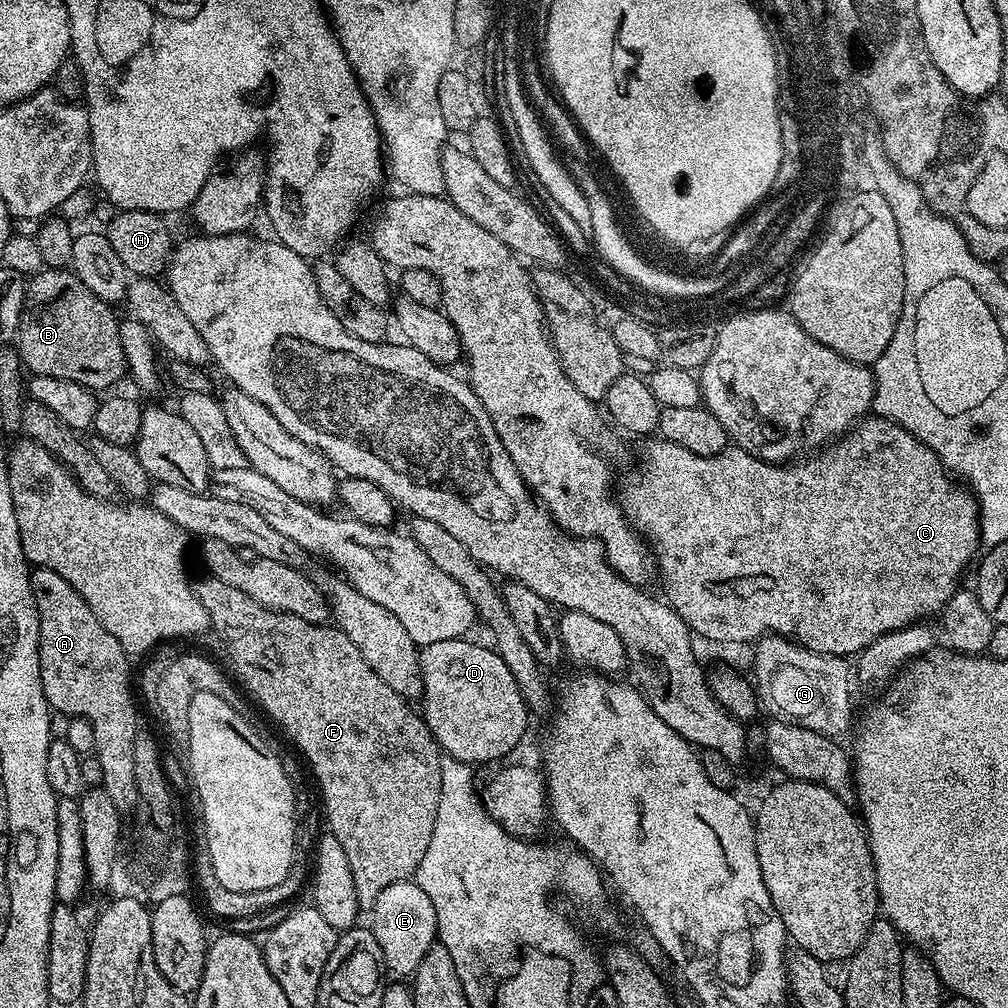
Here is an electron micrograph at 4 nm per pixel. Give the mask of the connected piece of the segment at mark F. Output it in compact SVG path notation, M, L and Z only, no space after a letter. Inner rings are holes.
M197 579L194 587L202 606L206 606L211 631L216 631L224 643L224 652L236 671L235 679L261 713L267 719L269 716L304 755L324 799L327 831L338 838L350 861L361 905L371 906L386 886L413 879L426 846L430 846L434 818L438 818L438 794L442 794L442 753L423 715L370 670L362 650L339 628L311 624L289 612L272 612L242 590L226 586L226 582Z

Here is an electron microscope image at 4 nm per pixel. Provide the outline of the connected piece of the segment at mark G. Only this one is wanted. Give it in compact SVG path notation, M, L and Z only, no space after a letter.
M769 634L767 636L761 636L759 640L755 641L754 648L756 648L756 653L752 656L752 672L756 675L756 680L754 679L754 691L756 693L756 698L761 709L764 708L769 713L767 714L773 720L782 720L785 724L796 724L800 728L805 728L806 730L814 730L818 734L823 736L831 736L833 738L840 738L840 735L849 728L853 723L852 720L852 680L854 684L854 676L848 673L849 661L843 656L831 656L830 654L822 654L821 652L812 652L809 648L802 647L801 644L796 643L795 640L789 640L787 636L782 636L779 634Z

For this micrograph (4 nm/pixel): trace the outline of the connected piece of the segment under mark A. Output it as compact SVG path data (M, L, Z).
M33 567L32 593L38 610L38 626L40 627L40 673L42 674L42 690L48 699L52 712L65 712L70 717L85 716L94 726L94 755L102 762L103 788L114 798L121 810L136 808L138 790L134 780L134 742L138 731L136 724L136 704L132 701L132 672L128 669L130 657L122 650L118 638L94 618L94 610L86 606L82 594L62 578L62 574L54 574L49 568Z

